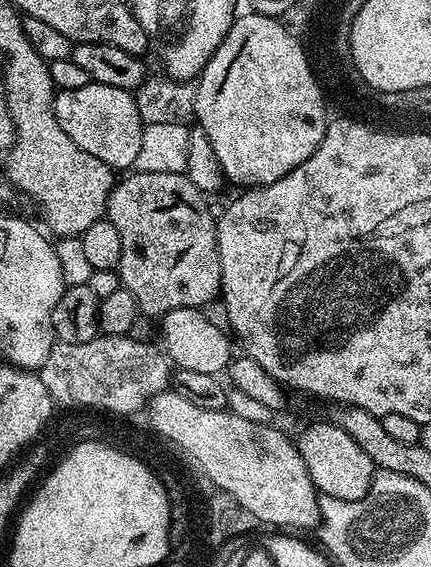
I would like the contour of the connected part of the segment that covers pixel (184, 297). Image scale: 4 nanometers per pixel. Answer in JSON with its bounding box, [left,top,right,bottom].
[105,170,223,317]

